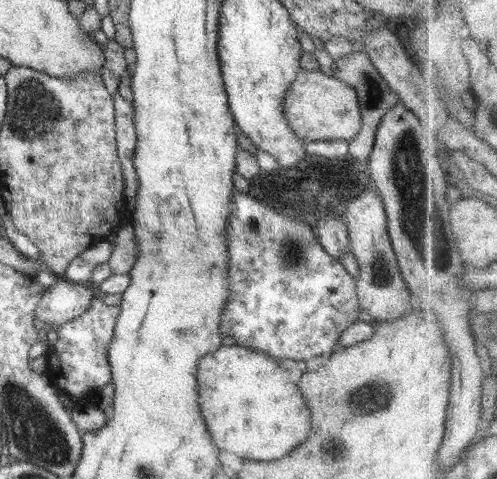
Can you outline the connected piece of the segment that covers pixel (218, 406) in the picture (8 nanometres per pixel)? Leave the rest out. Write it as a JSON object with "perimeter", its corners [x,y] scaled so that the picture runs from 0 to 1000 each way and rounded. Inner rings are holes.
{"perimeter":[[[485,720],[445,722],[445,731],[425,735],[421,743],[412,743],[412,747],[404,752],[404,764],[396,768],[394,804],[396,818],[404,823],[404,827],[400,827],[400,852],[404,852],[404,864],[408,864],[408,873],[412,873],[412,885],[416,885],[416,894],[421,894],[423,908],[429,910],[429,923],[433,923],[441,935],[449,935],[449,939],[457,939],[457,944],[469,944],[469,948],[477,948],[477,952],[485,952],[485,956],[525,960],[525,965],[561,960],[561,956],[577,952],[581,944],[590,944],[594,935],[602,935],[602,931],[618,919],[618,910],[622,910],[622,902],[626,902],[626,858],[618,852],[616,831],[610,827],[606,812],[586,797],[581,791],[581,775],[533,737],[503,729],[497,731],[497,727]]]}

